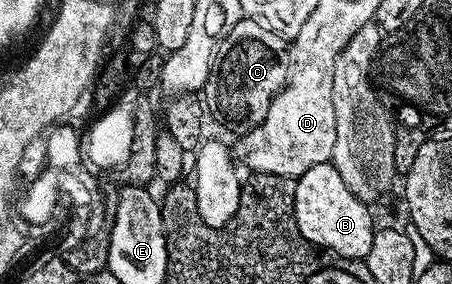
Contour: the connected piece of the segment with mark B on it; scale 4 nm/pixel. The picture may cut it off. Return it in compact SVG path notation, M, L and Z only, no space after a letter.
M331 162L314 164L310 172L306 172L300 178L296 179L296 195L294 196L294 212L298 220L298 232L306 241L324 252L331 252L333 255L341 258L350 258L353 260L367 259L372 243L374 225L372 226L372 214L369 203L363 202L360 198L346 188L346 180L338 176L338 168L334 168Z

